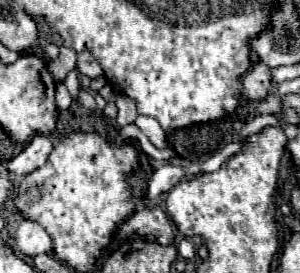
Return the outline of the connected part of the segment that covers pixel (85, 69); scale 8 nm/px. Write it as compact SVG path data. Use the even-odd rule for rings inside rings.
M89 51L79 53L77 69L79 69L81 75L87 75L89 79L99 79L99 77L103 77L103 69L101 69L101 65L93 59L93 55L91 55Z

